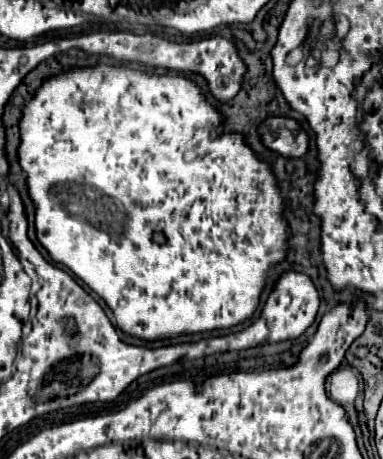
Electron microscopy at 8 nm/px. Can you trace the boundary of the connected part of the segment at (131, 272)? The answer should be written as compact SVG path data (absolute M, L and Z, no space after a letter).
M98 64L94 68L70 68L64 74L50 76L36 90L32 100L28 100L18 122L20 146L18 162L26 172L28 196L36 208L36 238L46 248L54 262L70 268L82 282L86 282L110 310L120 310L114 314L116 326L132 336L146 342L174 340L180 336L194 336L212 330L226 330L250 320L258 306L260 296L268 284L270 270L288 258L290 224L284 216L286 194L280 190L278 178L268 162L260 160L254 148L246 142L244 134L236 130L218 128L226 122L220 108L208 102L204 90L182 74L152 74L140 68L122 64Z

